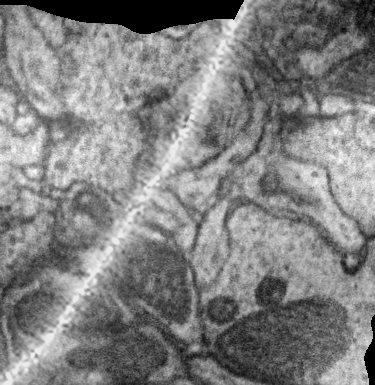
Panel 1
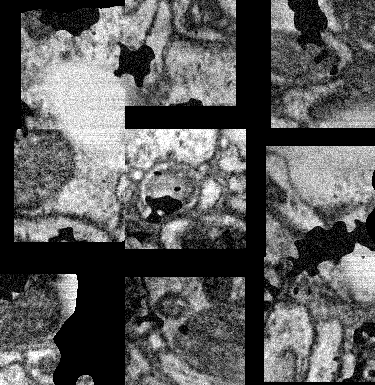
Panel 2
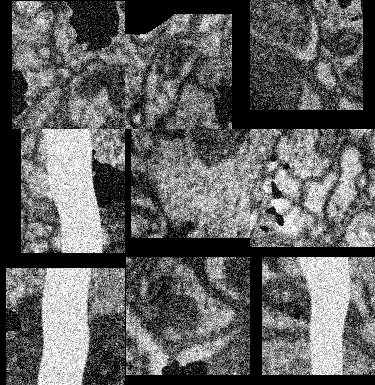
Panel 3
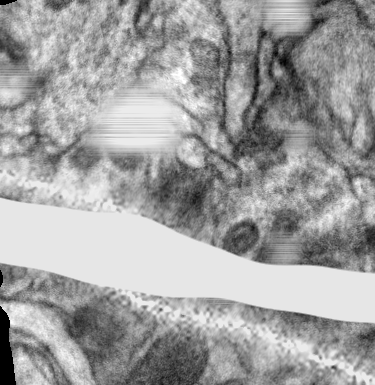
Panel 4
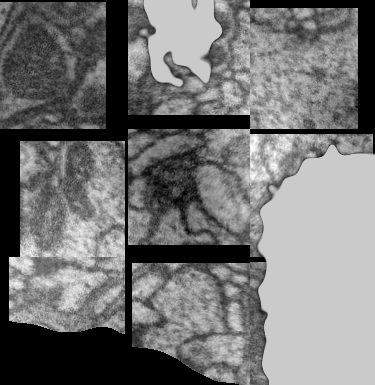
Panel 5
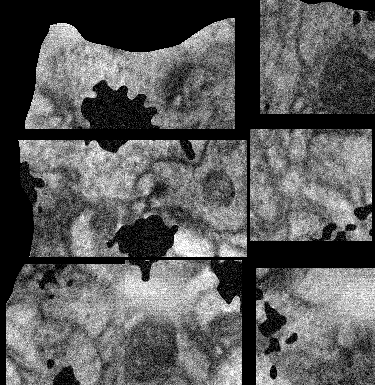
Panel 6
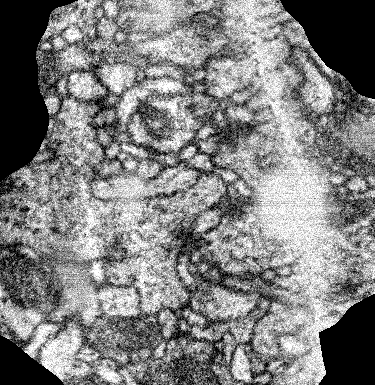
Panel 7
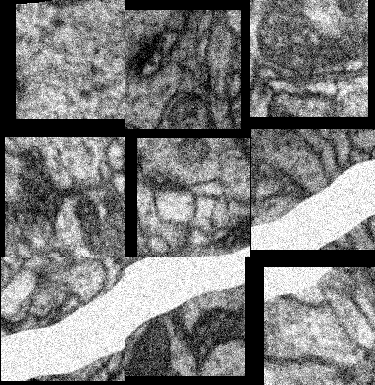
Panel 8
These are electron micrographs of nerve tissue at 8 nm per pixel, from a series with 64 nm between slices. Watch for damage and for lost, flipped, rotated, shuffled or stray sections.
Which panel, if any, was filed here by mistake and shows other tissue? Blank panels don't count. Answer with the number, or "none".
7

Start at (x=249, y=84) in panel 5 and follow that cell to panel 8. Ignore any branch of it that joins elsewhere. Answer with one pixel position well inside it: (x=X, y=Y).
(x=116, y=158)

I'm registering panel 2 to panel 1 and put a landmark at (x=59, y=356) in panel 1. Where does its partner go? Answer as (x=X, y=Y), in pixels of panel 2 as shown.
(x=301, y=111)

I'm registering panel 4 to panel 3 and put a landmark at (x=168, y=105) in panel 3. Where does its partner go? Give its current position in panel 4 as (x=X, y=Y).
(x=169, y=11)

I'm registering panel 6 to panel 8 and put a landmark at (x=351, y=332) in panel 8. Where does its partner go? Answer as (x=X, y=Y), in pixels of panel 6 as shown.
(x=332, y=330)

